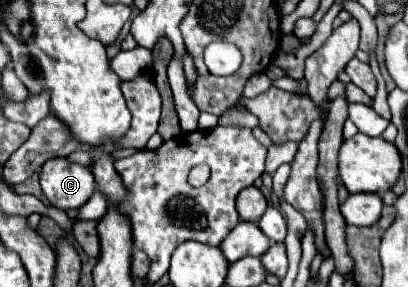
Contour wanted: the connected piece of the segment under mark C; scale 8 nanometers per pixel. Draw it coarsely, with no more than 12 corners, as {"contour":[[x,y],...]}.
{"contour":[[66,157],[44,163],[40,185],[64,211],[96,191],[92,171]]}

